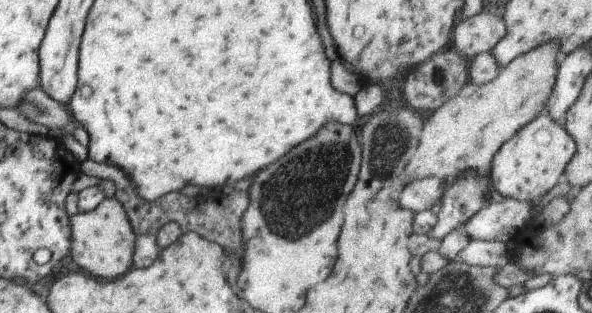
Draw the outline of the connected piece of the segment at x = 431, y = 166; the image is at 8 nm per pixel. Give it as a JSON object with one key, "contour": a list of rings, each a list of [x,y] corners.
{"contour":[[[552,41],[517,56],[510,64],[500,68],[498,76],[486,84],[476,84],[468,80],[466,86],[457,92],[456,96],[449,98],[441,107],[428,115],[419,142],[416,144],[416,156],[408,164],[408,174],[412,178],[430,176],[451,180],[466,169],[476,169],[481,173],[490,171],[491,160],[499,148],[546,108],[557,81],[561,57],[561,44]]]}

